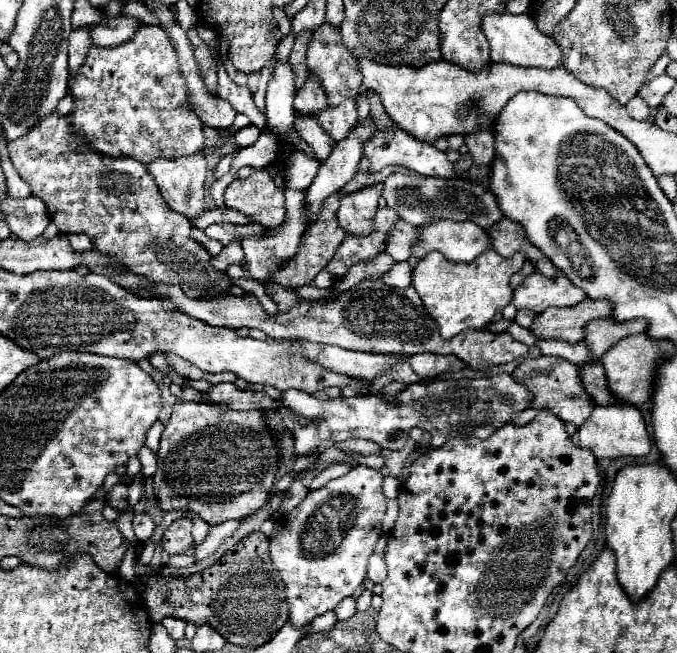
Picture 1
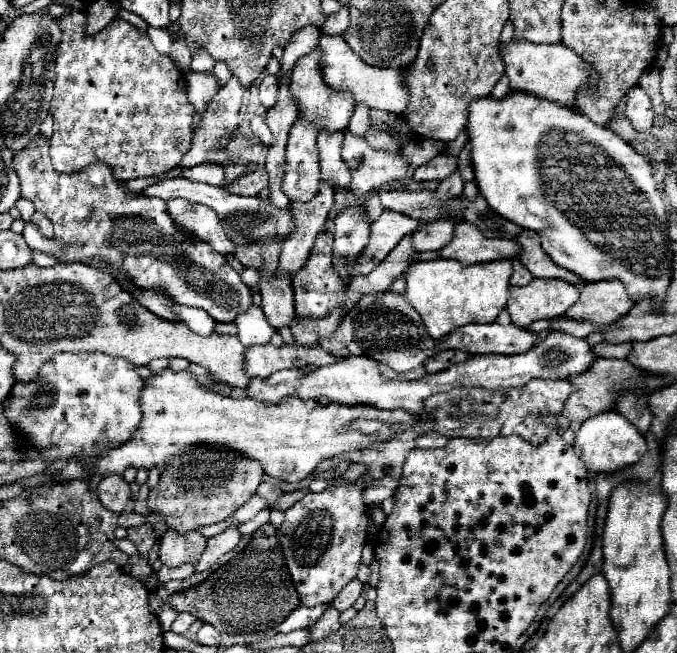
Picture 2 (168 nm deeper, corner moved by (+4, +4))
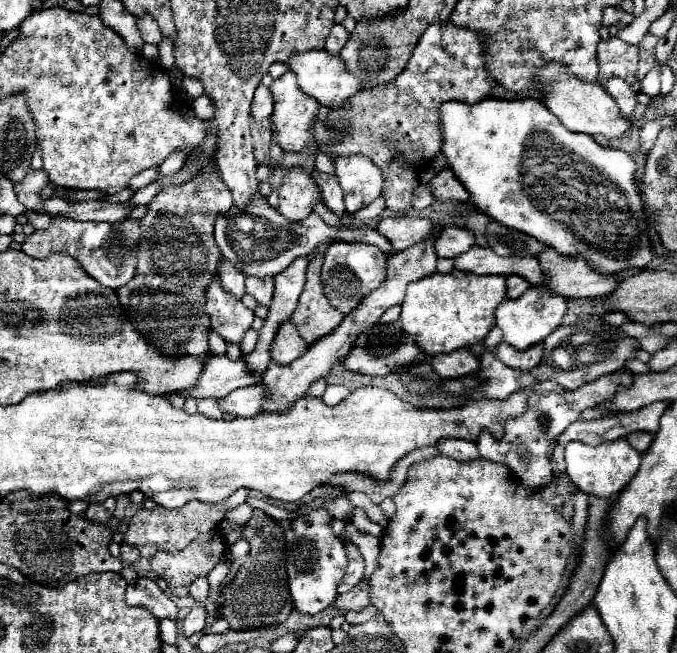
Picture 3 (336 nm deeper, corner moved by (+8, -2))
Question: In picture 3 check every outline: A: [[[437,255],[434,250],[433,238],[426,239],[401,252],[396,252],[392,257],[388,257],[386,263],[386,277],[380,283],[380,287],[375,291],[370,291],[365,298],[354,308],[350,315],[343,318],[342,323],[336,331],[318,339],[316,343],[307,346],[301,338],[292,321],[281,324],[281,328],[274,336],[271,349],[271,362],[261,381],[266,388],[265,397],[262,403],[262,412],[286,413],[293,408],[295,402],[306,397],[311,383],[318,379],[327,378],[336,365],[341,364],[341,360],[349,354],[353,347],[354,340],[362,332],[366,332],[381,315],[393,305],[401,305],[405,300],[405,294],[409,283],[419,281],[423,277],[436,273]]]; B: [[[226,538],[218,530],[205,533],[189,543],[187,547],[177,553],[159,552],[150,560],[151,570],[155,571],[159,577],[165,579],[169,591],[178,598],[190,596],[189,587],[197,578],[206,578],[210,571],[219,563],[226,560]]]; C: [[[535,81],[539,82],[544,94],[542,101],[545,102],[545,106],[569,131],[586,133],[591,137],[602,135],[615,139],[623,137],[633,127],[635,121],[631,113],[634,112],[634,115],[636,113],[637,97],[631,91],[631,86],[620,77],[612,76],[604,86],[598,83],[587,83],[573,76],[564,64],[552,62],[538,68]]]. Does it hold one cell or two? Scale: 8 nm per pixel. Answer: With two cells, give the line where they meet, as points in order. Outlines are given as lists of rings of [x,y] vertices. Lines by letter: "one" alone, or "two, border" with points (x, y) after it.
A: two, border (308, 346), (304, 353), (288, 364), (278, 364), (271, 358)
B: one
C: two, border (604, 86), (604, 90), (616, 102), (621, 115), (632, 121)

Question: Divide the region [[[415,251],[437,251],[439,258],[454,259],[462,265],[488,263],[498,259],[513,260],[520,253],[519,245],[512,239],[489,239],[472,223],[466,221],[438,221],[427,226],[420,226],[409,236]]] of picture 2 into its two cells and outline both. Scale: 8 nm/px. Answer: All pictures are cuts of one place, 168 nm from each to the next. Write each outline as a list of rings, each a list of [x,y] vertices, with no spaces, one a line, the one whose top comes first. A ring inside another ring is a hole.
[[[438,221],[427,226],[420,226],[408,237],[410,237],[412,246],[417,252],[438,251],[450,243],[454,228],[456,228],[454,221]]]
[[[459,221],[456,222],[450,243],[437,253],[439,258],[454,259],[470,266],[498,259],[513,260],[520,253],[520,248],[512,239],[489,239],[476,225]]]

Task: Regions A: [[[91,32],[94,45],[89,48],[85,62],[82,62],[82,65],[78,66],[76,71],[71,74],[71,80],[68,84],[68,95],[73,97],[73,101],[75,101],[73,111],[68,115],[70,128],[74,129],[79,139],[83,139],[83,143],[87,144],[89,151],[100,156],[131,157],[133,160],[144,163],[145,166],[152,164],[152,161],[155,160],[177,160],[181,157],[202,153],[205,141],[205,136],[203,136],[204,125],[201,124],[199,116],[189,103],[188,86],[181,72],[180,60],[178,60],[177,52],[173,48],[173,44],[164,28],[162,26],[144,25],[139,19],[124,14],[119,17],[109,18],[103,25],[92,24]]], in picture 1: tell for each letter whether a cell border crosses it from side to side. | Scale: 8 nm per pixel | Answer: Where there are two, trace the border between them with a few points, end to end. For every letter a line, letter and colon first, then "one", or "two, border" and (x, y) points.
A: two, border (142, 24), (127, 40), (119, 44), (109, 46), (94, 44)

